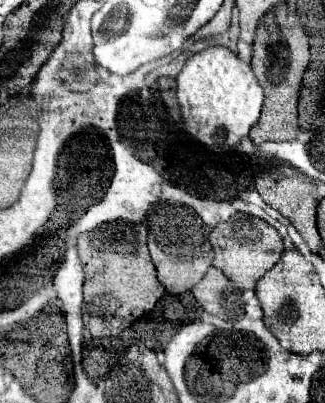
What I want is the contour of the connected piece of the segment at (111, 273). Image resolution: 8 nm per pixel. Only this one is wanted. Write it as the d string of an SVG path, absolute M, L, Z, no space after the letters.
M125 220L109 222L101 230L95 228L81 234L77 250L85 268L83 322L93 336L121 334L133 320L151 312L165 294L147 250L147 228L143 224Z

